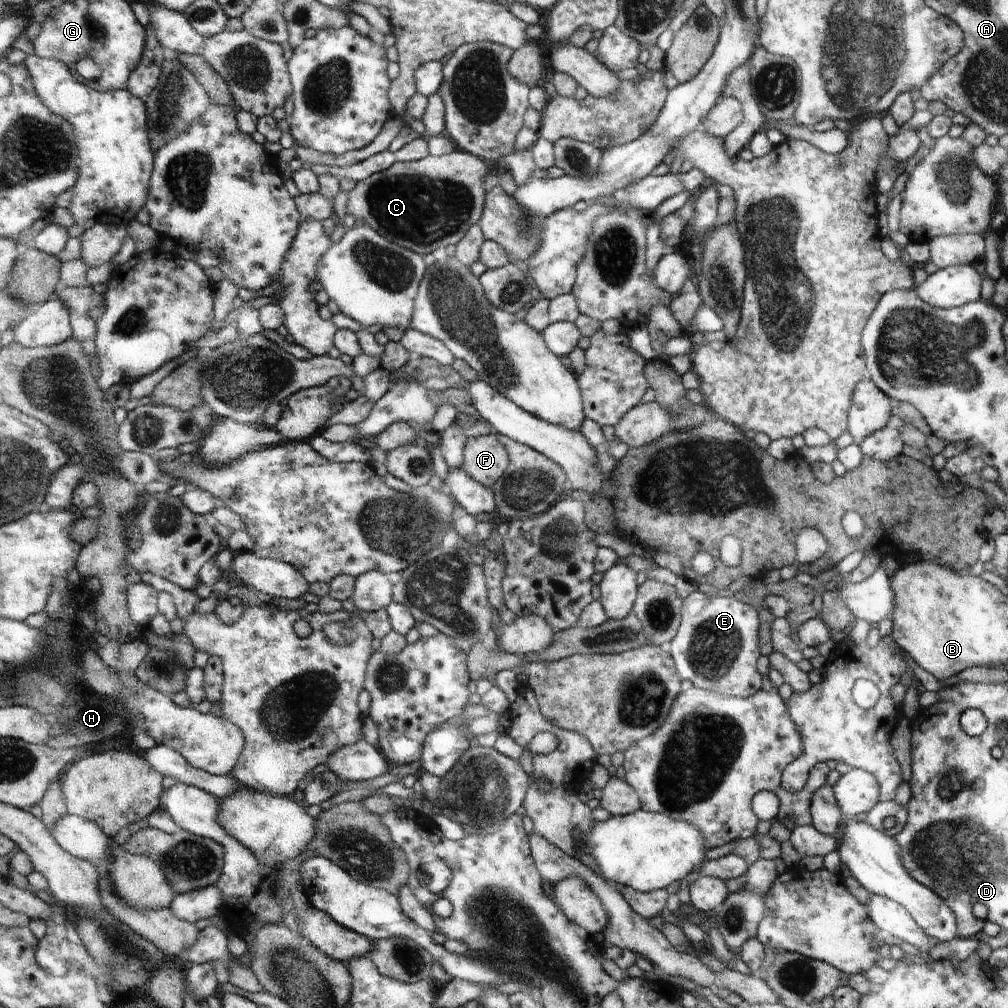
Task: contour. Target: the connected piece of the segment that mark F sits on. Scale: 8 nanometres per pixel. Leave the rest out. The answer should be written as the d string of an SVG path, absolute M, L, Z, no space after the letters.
M495 433L467 440L464 446L462 472L480 486L492 488L505 475L509 465L506 449L498 442Z

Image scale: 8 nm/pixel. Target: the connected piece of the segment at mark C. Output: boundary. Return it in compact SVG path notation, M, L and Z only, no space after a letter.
M459 149L448 155L429 155L412 162L396 162L387 170L356 182L356 186L349 192L347 212L354 218L362 220L364 225L368 225L393 244L412 250L420 256L440 254L450 251L456 244L461 243L469 233L469 229L481 221L488 195L484 179L492 172L493 165L488 161Z

